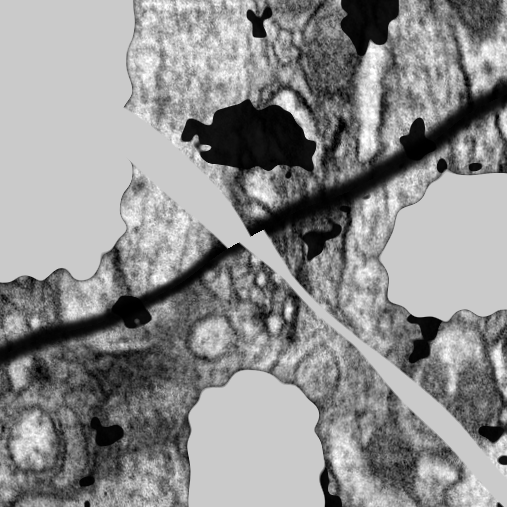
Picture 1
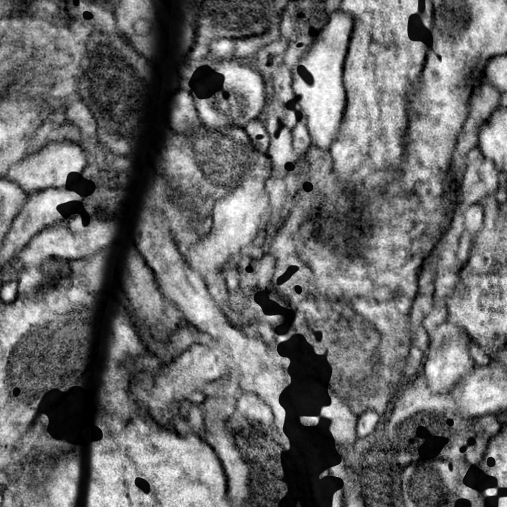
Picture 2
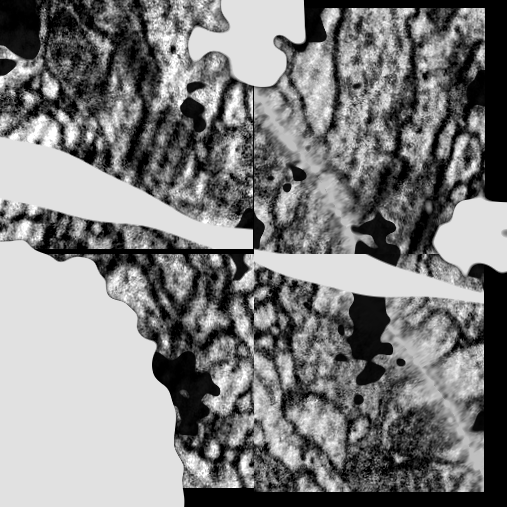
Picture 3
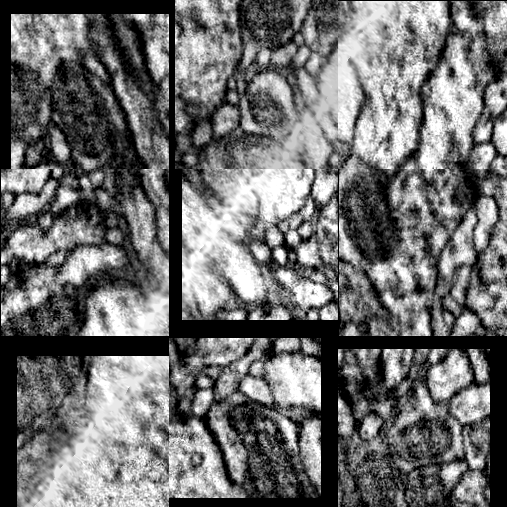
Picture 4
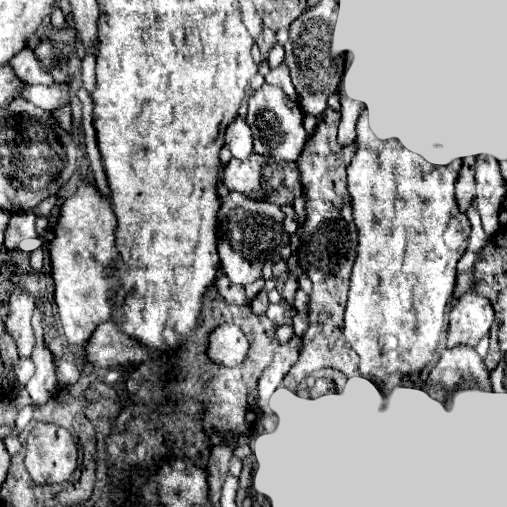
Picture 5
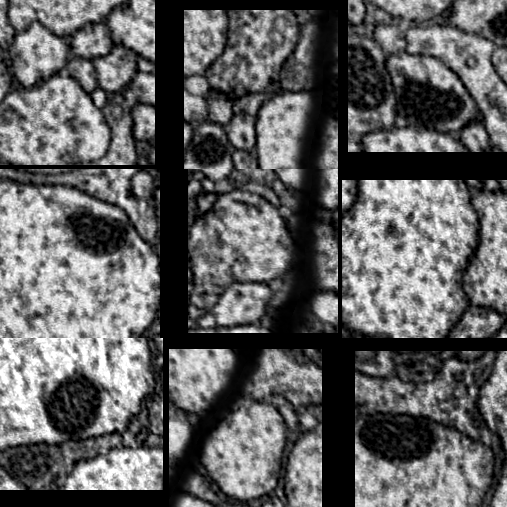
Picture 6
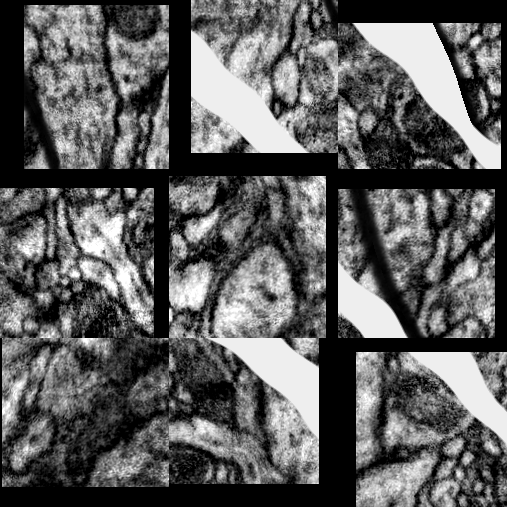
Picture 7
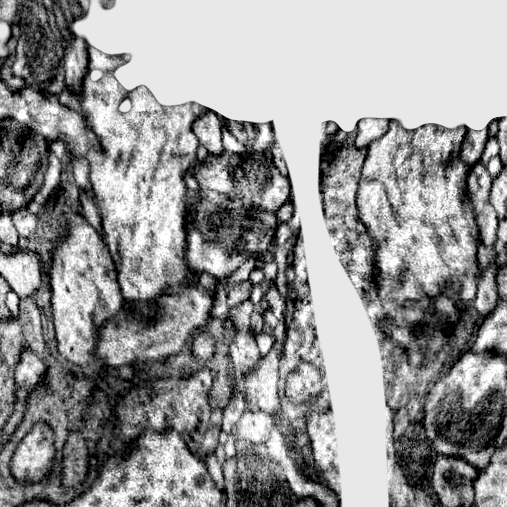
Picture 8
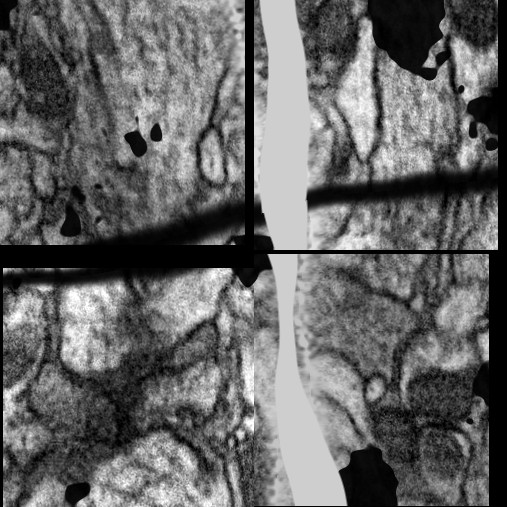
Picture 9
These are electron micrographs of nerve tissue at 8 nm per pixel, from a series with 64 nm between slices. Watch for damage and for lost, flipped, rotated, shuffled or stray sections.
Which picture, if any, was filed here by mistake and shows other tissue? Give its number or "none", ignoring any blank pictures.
6

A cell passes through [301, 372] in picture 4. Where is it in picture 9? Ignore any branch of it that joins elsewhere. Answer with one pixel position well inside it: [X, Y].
[334, 375]

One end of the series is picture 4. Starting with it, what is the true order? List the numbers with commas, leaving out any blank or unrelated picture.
4, 2, 3, 9, 7, 8, 1, 5

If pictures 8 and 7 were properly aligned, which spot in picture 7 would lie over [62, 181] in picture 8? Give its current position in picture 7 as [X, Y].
[243, 185]

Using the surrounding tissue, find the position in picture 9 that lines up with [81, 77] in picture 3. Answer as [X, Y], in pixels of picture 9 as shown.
[53, 111]

